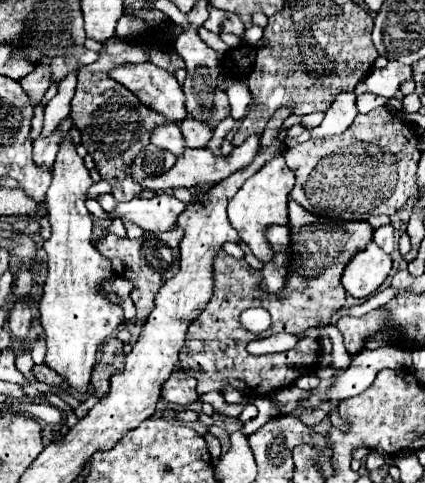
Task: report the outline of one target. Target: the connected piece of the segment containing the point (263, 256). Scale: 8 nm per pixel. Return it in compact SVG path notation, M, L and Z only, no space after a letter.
M277 154L271 162L267 162L259 172L255 172L241 190L229 200L229 222L237 230L239 238L251 248L251 252L261 260L267 262L271 258L271 246L263 236L263 230L269 224L287 224L287 198L295 184L295 174L285 164L283 154Z

